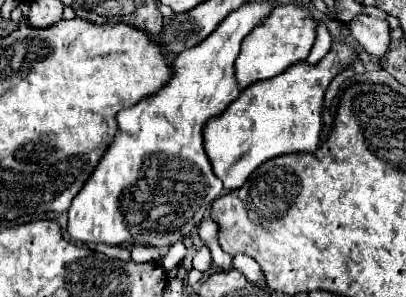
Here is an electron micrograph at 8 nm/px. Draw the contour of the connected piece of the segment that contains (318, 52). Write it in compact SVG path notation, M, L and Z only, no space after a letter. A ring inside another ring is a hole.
M318 23L316 41L314 41L314 47L312 47L312 51L310 51L308 59L306 59L306 63L308 63L308 65L316 65L316 63L330 51L330 43L332 43L332 39L330 39L330 33L328 33L326 25L324 25L324 23Z

